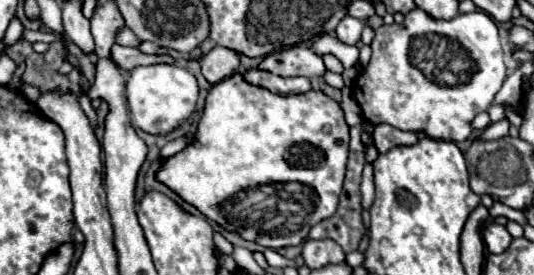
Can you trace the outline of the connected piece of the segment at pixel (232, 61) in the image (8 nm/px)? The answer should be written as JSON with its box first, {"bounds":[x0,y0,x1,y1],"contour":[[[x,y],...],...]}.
{"bounds":[201,47,239,85],"contour":[[[213,47],[207,55],[203,55],[201,59],[201,73],[203,77],[215,85],[227,77],[231,77],[235,73],[235,69],[239,67],[239,57],[235,51],[225,49],[225,47]]]}

